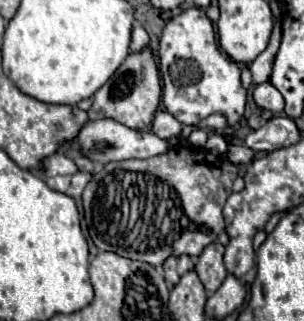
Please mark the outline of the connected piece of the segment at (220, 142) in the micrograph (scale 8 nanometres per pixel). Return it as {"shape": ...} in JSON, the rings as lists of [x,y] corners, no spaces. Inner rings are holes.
{"shape":[[[212,132],[210,138],[208,138],[208,142],[206,142],[206,150],[216,150],[216,152],[220,152],[220,154],[226,154],[226,150],[228,150],[228,142],[224,140],[224,136]]]}

